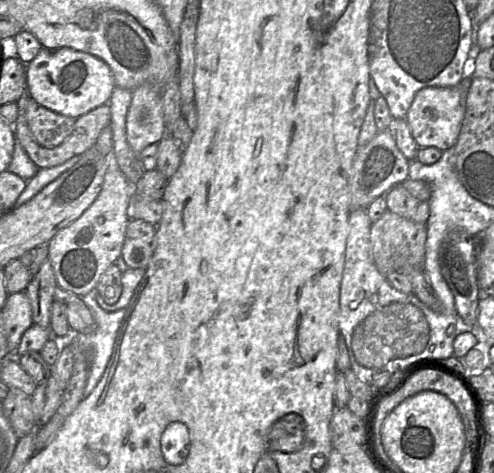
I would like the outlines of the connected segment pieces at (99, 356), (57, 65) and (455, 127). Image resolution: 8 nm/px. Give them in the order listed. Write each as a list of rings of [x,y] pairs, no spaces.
[[[95,288],[85,296],[80,297],[92,313],[96,323],[95,330],[90,334],[73,333],[74,340],[79,345],[89,347],[94,352],[94,359],[83,391],[84,398],[91,394],[106,369],[127,310],[121,309],[115,312],[107,312],[97,304],[96,295]]]
[[[68,47],[41,48],[27,65],[27,91],[41,106],[74,119],[109,102],[116,87],[109,66],[89,53]]]
[[[459,86],[426,87],[416,93],[405,120],[419,148],[435,147],[445,151],[457,143],[465,116],[466,96]]]

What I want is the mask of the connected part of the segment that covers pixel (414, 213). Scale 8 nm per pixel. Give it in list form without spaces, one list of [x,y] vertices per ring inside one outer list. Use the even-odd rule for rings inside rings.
[[[401,184],[395,185],[385,196],[387,210],[416,223],[425,223],[429,205],[412,196]]]

